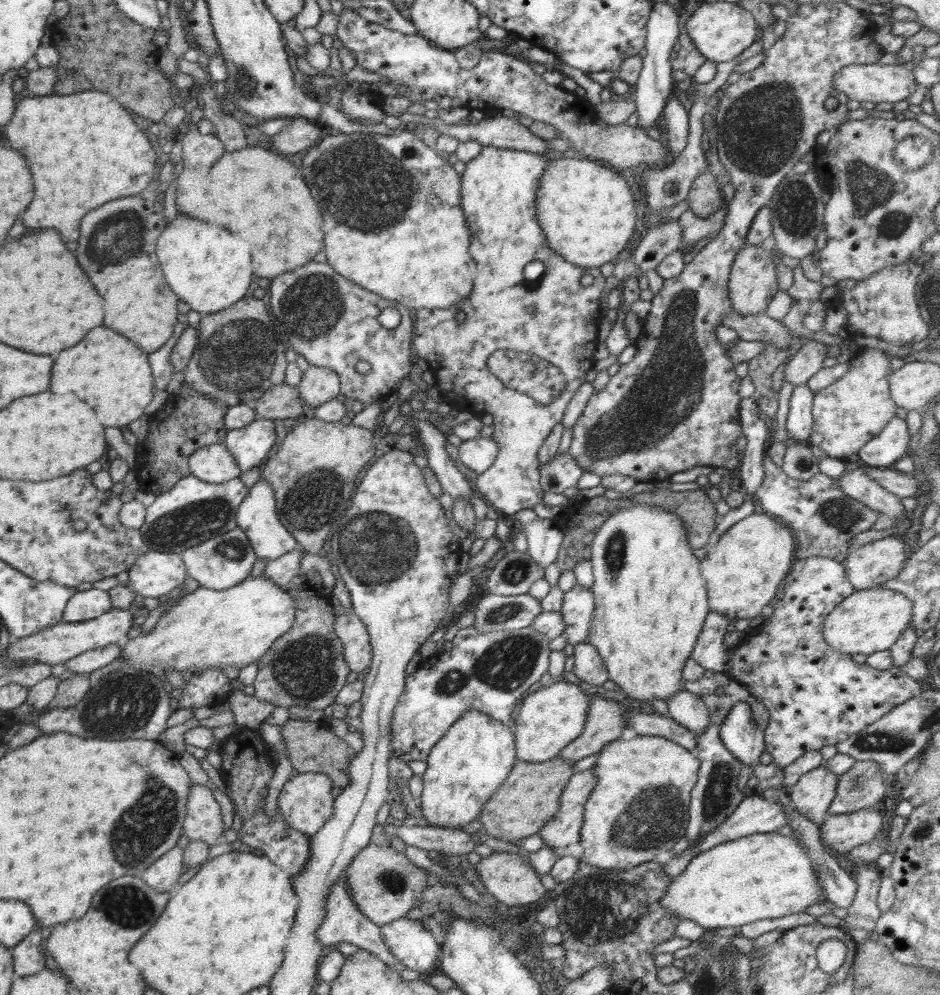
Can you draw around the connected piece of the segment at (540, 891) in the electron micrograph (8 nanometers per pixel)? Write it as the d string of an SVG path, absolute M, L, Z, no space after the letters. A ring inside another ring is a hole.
M495 852L489 856L482 857L481 861L476 863L475 866L477 873L480 875L480 880L482 880L482 884L484 884L484 888L486 888L486 890L488 890L498 902L503 902L506 906L521 906L533 903L540 900L540 898L542 899L546 892L548 892L548 890L542 885L542 875L535 871L535 868L528 862L524 853L512 854L511 852Z

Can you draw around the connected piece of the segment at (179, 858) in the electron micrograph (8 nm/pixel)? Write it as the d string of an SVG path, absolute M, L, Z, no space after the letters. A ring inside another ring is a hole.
M176 845L151 864L142 878L144 882L158 892L168 892L178 884L178 878L187 871L183 859L183 849Z

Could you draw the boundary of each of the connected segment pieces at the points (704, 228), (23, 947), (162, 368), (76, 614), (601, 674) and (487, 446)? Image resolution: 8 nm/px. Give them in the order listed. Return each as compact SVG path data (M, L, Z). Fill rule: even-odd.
M725 200L721 208L712 215L713 218L707 219L696 217L696 214L693 214L690 208L682 213L682 216L677 219L680 227L682 227L682 249L686 251L691 249L714 229L716 229L716 232L720 231L726 217L727 208L728 203Z
M30 931L18 944L11 948L14 962L15 978L29 977L38 974L45 967L44 949L40 948L44 939L38 931Z
M177 322L176 326L174 326L174 334L172 334L172 337L164 343L164 346L151 352L150 356L148 356L155 390L165 388L173 378L174 366L170 362L170 353L186 328L186 325Z
M91 588L86 591L76 591L63 610L63 620L80 622L96 618L108 612L113 607L109 594L101 589Z
M590 643L576 644L573 655L574 669L572 672L578 679L599 687L609 680L602 657Z
M479 434L474 438L462 441L458 449L459 461L478 476L484 473L484 470L488 470L496 460L499 444L491 436L482 437Z

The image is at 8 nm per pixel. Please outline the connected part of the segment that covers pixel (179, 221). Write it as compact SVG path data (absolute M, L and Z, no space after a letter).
M180 214L160 234L156 252L172 292L201 314L220 312L232 306L244 298L250 288L254 272L250 244L230 236L228 230L216 224L206 224Z

